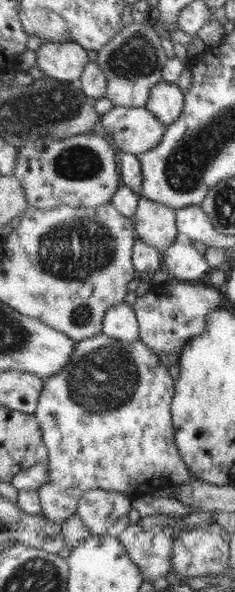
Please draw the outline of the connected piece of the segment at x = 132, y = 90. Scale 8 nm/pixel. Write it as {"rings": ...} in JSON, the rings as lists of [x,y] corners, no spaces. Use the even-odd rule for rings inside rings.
{"rings":[[[136,19],[133,24],[127,24],[97,52],[96,62],[107,78],[105,97],[113,102],[113,106],[146,107],[151,89],[163,80],[161,69],[169,59],[161,40],[149,23]]]}

